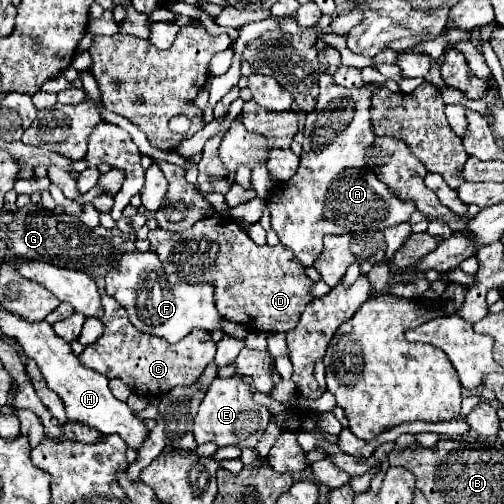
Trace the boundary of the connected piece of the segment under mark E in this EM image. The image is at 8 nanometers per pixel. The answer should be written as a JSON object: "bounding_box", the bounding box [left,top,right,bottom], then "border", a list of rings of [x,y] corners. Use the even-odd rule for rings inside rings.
{"bounding_box":[194,376,270,450],"border":[[[240,376],[214,378],[194,418],[194,440],[196,444],[214,442],[218,446],[238,446],[240,450],[256,448],[268,422],[270,412],[266,410],[266,406],[260,406],[252,400],[252,390],[242,382]]]}

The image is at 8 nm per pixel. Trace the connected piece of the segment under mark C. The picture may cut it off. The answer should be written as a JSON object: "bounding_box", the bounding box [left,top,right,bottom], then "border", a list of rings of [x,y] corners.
{"bounding_box":[78,296,216,398],"border":[[[102,296],[102,306],[104,334],[94,344],[86,346],[78,360],[88,368],[98,370],[106,378],[122,378],[122,382],[128,384],[140,396],[160,398],[176,386],[194,386],[204,368],[214,360],[216,342],[206,330],[196,328],[180,342],[168,344],[162,338],[136,330],[128,320],[126,310],[112,296]]]}

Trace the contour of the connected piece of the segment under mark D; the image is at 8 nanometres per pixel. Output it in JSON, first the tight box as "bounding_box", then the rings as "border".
{"bounding_box":[148,212,312,332],"border":[[[216,212],[180,234],[156,228],[148,234],[148,240],[168,274],[176,274],[188,284],[214,284],[218,312],[230,322],[250,326],[250,330],[290,332],[296,328],[304,306],[312,300],[312,280],[304,274],[304,266],[298,264],[294,252],[282,248],[282,244],[254,244],[228,214]]]}

